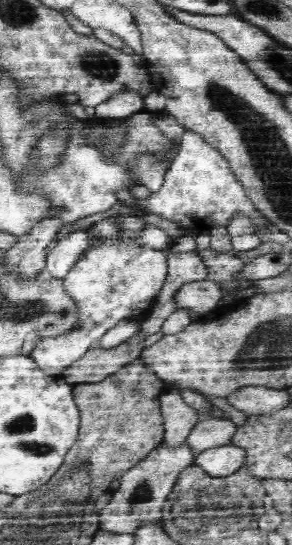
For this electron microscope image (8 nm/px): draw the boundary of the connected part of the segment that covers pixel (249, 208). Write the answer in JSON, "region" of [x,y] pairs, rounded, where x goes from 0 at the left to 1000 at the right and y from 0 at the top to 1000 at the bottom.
{"region":[[[644,240],[627,250],[616,275],[586,297],[586,308],[565,321],[558,341],[538,354],[507,363],[466,363],[449,349],[408,350],[404,367],[414,372],[462,378],[469,383],[521,391],[548,400],[582,402],[644,426],[678,429],[685,435],[709,429],[736,413],[781,417],[788,404],[808,394],[856,398],[880,422],[866,428],[890,437],[928,426],[928,409],[897,394],[870,372],[846,361],[836,343],[795,317],[771,288],[712,264],[699,253],[664,242]]]}

